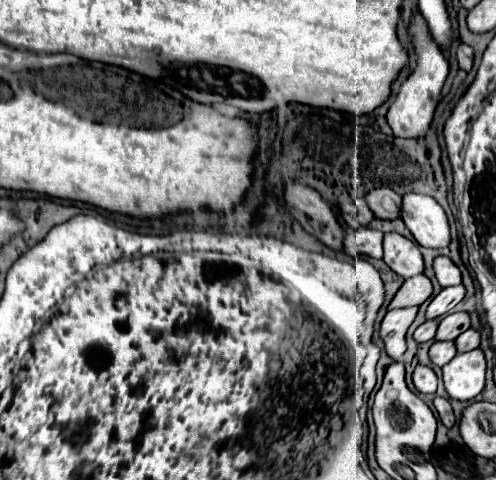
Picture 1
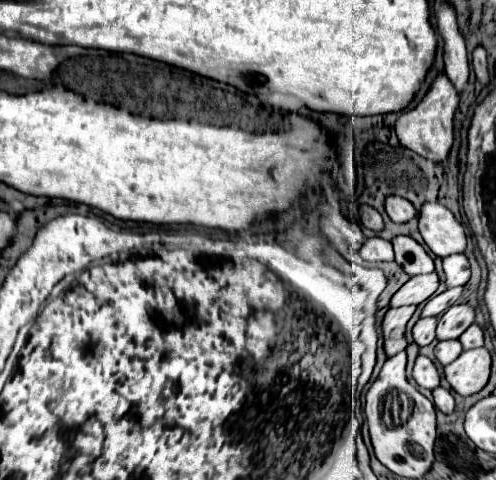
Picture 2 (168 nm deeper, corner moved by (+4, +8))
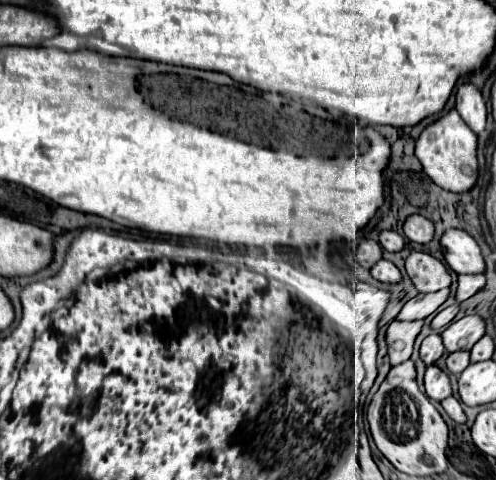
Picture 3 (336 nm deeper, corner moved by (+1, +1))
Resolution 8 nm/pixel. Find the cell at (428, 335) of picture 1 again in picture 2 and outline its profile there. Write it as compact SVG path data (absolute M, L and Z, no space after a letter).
M420 318L412 330L412 336L414 336L414 342L422 348L422 346L428 346L436 334L436 318Z

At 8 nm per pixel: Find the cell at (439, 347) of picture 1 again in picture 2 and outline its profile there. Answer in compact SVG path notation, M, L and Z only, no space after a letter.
M446 340L446 342L438 342L436 346L436 358L442 366L454 362L458 356L462 354L462 344L458 340Z

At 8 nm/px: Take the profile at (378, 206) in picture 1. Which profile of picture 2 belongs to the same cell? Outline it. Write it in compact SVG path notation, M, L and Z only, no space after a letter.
M388 196L384 206L386 206L386 214L390 216L392 222L404 224L404 222L410 222L412 218L416 218L416 208L406 198Z

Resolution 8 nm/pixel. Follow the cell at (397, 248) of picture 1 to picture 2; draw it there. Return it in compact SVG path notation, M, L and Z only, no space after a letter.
M396 236L392 240L392 246L394 246L394 252L396 252L396 262L404 268L404 272L408 276L434 272L434 260L410 236Z

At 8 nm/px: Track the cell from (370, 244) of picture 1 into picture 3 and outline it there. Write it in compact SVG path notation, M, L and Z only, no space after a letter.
M379 259L373 267L371 267L371 275L383 283L397 283L401 281L401 271L387 259Z

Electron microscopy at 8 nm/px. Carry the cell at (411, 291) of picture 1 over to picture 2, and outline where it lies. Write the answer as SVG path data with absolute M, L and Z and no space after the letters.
M424 274L424 276L414 276L410 278L394 296L390 306L392 308L400 308L400 306L418 306L422 302L426 302L438 288L438 274Z

